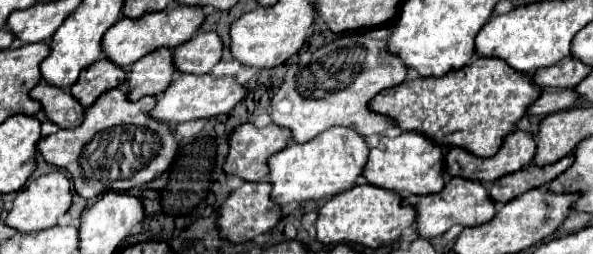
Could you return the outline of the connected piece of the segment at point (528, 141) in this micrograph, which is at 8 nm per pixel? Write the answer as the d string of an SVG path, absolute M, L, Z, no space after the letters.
M514 131L514 133L508 133L508 137L504 139L504 143L500 145L498 153L490 159L480 159L480 157L474 157L458 147L452 147L446 151L444 155L444 173L450 175L450 177L462 177L462 179L470 179L470 181L482 181L482 183L490 183L490 181L496 181L504 175L510 175L526 165L530 165L532 157L536 155L536 143L532 139L530 133L524 133L524 131Z

